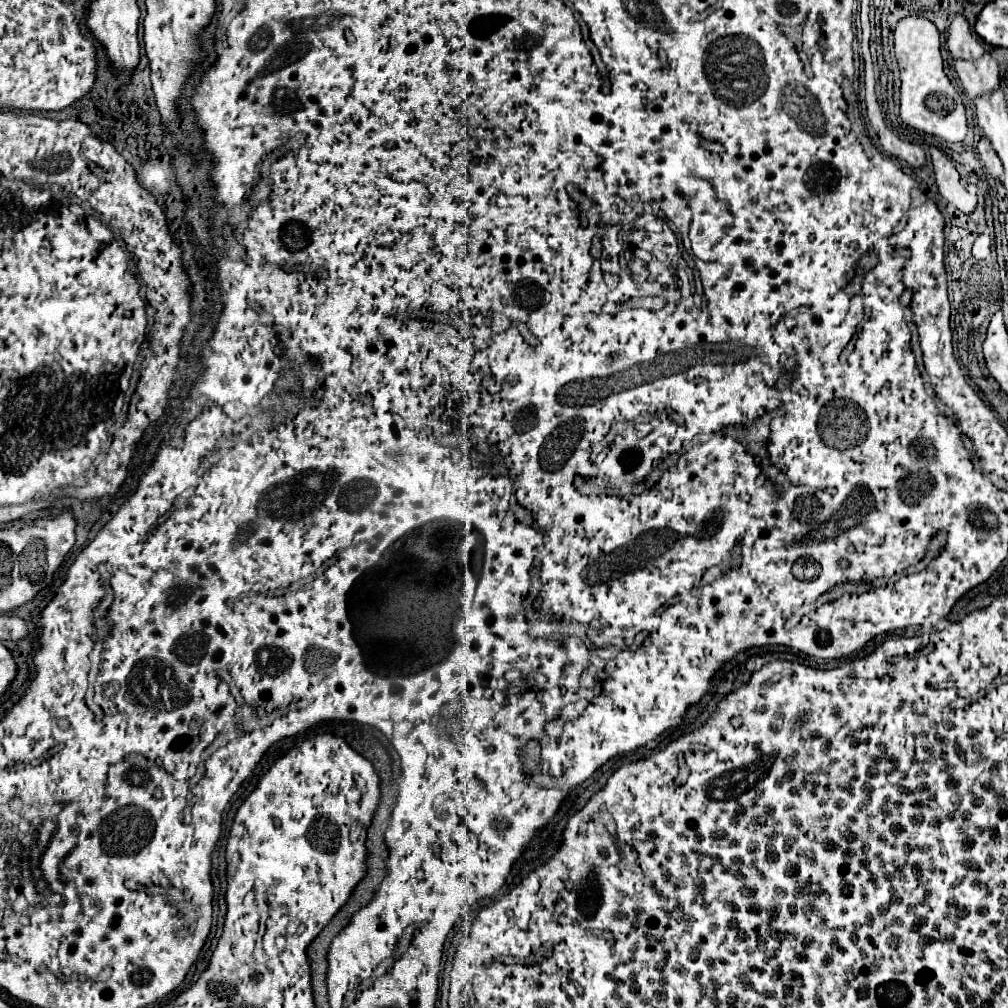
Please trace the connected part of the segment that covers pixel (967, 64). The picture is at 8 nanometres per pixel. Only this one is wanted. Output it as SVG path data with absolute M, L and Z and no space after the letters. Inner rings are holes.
M988 51L980 59L954 59L954 69L970 99L998 87L998 63Z

